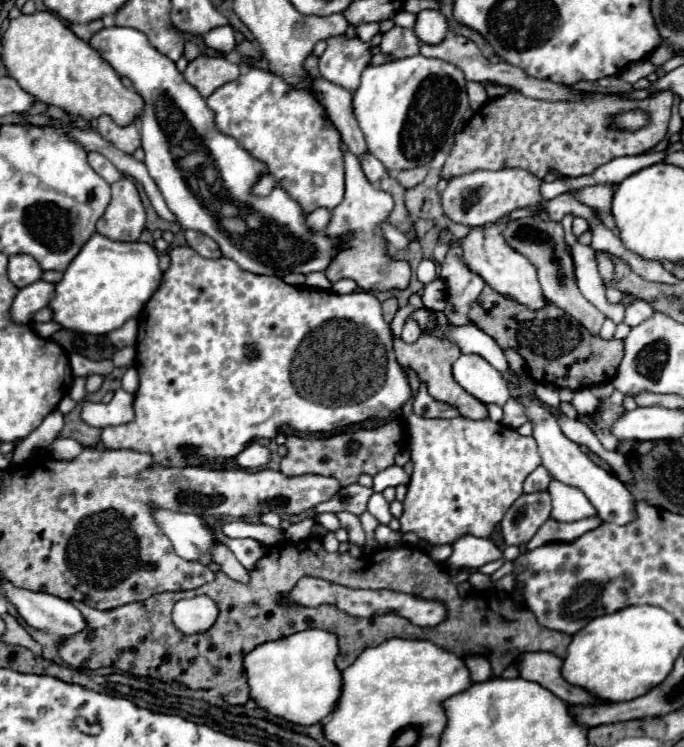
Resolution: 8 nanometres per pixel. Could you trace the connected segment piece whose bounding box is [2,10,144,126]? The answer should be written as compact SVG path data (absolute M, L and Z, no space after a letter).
M48 10L34 12L30 16L20 14L16 20L10 20L10 26L2 36L2 60L10 76L20 84L20 88L32 94L38 102L56 106L66 114L76 114L76 118L84 118L86 122L92 122L100 116L110 116L118 126L130 126L144 112L144 98L140 98L136 90L126 88L120 82L120 76L114 72L114 68L106 64L100 58L100 54L94 48L90 48L88 42L80 40L66 26L64 20L60 20Z

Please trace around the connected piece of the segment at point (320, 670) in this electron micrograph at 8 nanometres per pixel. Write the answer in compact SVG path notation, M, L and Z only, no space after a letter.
M302 630L280 640L264 642L244 656L244 672L254 700L264 712L292 724L318 724L336 706L342 676L334 664L338 656L336 636L324 630Z

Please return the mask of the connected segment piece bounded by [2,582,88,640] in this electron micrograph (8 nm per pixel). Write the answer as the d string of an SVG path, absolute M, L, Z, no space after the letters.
M2 582L2 588L8 600L16 606L18 614L32 628L56 634L58 640L66 640L84 630L84 626L88 626L88 622L84 622L82 612L68 600L44 592L22 590L12 586L10 582Z

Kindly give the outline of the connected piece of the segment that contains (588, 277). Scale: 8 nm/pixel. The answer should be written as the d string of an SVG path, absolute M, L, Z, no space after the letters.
M566 216L562 220L564 232L566 232L566 242L572 248L572 258L574 258L574 272L576 272L576 284L584 298L592 302L602 314L612 318L616 324L624 320L625 306L622 304L608 304L606 300L606 282L602 280L596 264L596 254L590 246L584 246L578 242L578 238L572 232L572 222L574 216Z

